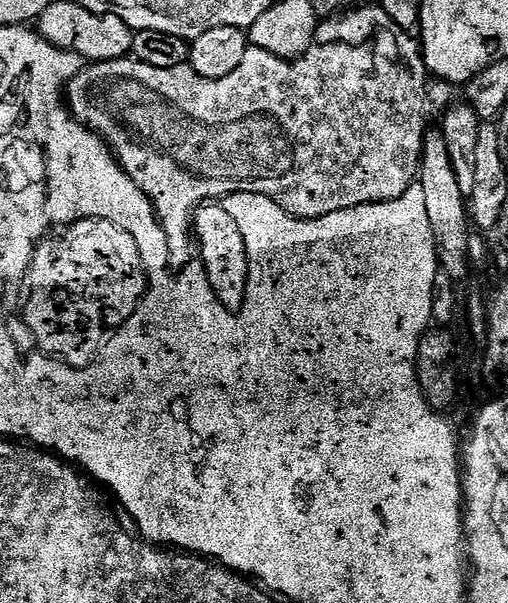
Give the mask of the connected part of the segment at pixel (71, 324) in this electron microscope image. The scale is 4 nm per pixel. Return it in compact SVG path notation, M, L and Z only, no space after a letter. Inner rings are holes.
M94 219L77 220L42 240L33 252L33 261L27 273L28 284L29 301L25 304L25 324L29 327L34 342L41 347L38 349L46 356L65 362L70 359L69 340L81 340L80 363L85 366L93 363L106 340L130 320L147 291L147 279L143 262L139 258L139 246L135 246L135 238L131 238L127 230L115 226L110 220Z

